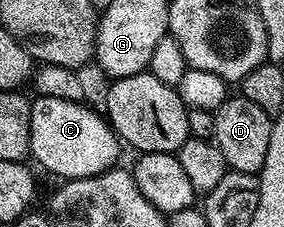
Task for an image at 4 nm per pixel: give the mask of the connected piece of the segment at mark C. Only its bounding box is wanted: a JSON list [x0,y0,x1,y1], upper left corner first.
[30,96,121,179]

